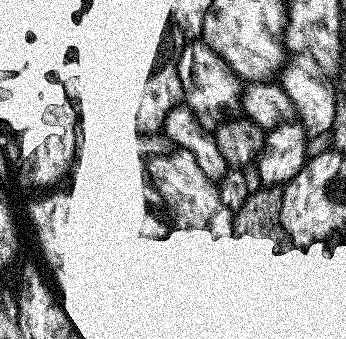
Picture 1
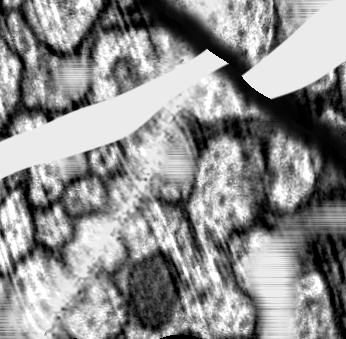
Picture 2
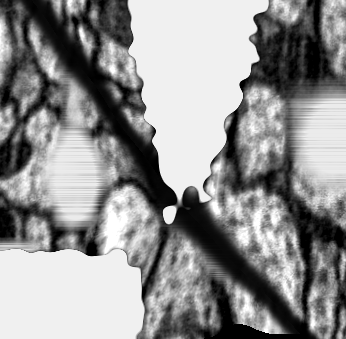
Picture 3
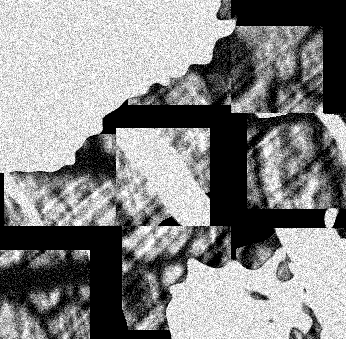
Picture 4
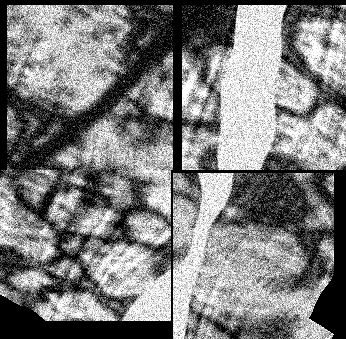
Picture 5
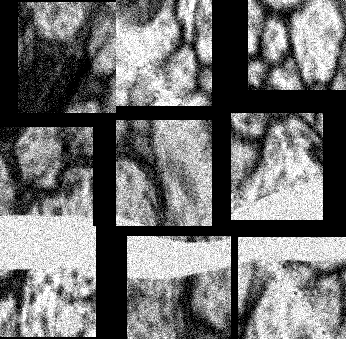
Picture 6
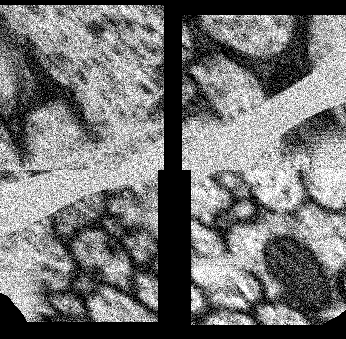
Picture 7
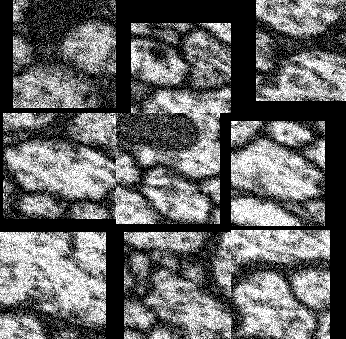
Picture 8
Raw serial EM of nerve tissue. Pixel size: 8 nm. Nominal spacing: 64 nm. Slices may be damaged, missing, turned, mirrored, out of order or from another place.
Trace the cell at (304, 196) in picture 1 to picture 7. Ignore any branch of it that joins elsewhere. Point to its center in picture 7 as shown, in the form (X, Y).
(25, 255)

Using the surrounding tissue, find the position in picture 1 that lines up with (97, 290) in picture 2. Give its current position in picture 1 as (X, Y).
(192, 24)

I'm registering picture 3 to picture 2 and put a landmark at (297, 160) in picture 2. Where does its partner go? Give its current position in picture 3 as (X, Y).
(262, 120)

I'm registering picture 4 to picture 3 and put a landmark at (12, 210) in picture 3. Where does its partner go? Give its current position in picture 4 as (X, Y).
(142, 269)

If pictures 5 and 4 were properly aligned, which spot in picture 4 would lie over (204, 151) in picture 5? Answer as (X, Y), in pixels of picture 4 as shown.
(248, 95)

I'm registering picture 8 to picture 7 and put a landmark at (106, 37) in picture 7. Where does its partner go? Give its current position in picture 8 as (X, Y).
(61, 247)

